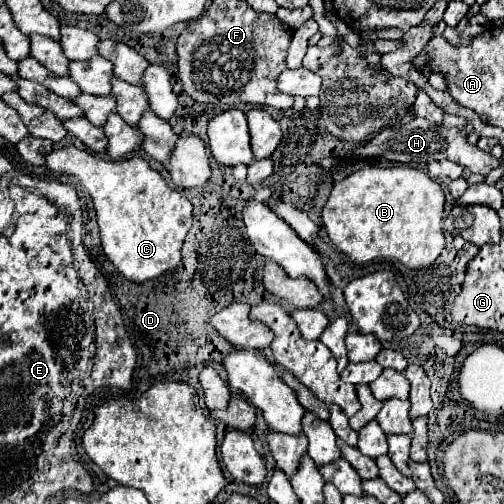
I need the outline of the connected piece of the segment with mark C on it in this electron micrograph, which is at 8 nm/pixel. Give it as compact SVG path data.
M64 146L46 154L46 166L52 172L66 172L80 178L82 186L90 192L96 206L102 250L122 272L122 276L132 282L146 282L158 278L166 270L174 270L180 264L180 248L192 226L192 204L180 190L172 190L164 182L164 178L154 168L150 168L146 160L142 160L140 156L124 160L104 160L98 154L80 150L76 146Z

